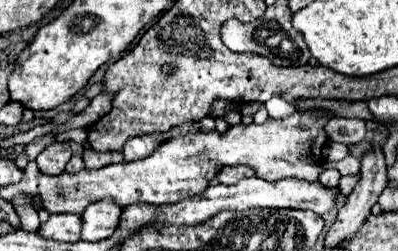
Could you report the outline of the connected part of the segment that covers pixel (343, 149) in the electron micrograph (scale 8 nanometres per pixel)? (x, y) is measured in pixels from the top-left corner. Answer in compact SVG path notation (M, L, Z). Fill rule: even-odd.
M331 142L328 147L327 160L329 161L342 160L349 153L347 146L341 143Z

